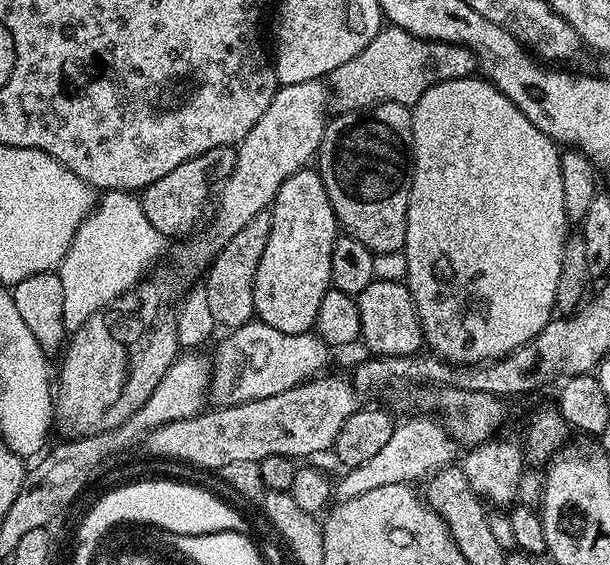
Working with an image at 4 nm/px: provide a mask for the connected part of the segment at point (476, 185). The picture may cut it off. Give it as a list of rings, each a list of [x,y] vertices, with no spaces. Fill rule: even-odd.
[[[472,74],[430,86],[430,90],[422,94],[411,113],[414,163],[410,169],[406,242],[402,250],[406,254],[408,267],[408,292],[412,295],[412,304],[420,319],[427,347],[441,360],[457,366],[499,360],[502,356],[509,356],[515,348],[521,348],[526,342],[533,340],[554,316],[564,242],[570,235],[570,221],[562,202],[561,149],[556,141],[542,134],[542,130],[538,130],[538,126],[534,126],[534,122],[530,122],[530,118],[526,118],[526,114],[522,114],[522,110],[518,110],[518,106],[514,106],[510,98],[506,98],[506,94],[499,92],[487,80]]]

